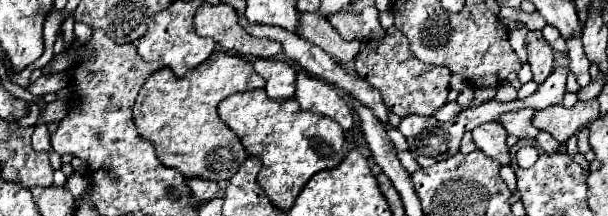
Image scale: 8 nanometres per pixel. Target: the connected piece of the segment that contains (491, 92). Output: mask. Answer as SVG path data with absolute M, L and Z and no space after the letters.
M484 86L484 88L476 88L474 92L474 104L482 104L486 100L492 100L496 96L496 86Z

